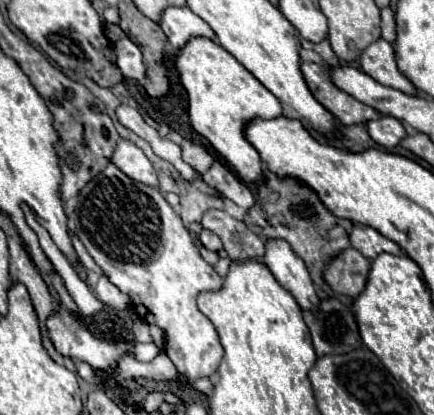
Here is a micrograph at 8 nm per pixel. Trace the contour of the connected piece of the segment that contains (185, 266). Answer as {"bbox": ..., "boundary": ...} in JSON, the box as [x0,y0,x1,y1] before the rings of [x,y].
{"bbox":[75,162,223,380],"boundary":[[[109,162],[109,166],[79,192],[79,204],[75,208],[75,214],[79,218],[77,238],[85,244],[93,260],[103,268],[105,276],[121,292],[131,296],[137,314],[147,324],[155,324],[165,332],[165,354],[171,358],[175,368],[191,380],[203,376],[209,378],[221,364],[223,346],[211,320],[203,316],[197,308],[197,296],[201,292],[219,290],[223,286],[223,278],[215,272],[213,266],[209,266],[201,258],[197,246],[193,244],[193,238],[189,236],[181,218],[167,204],[163,194],[157,188],[133,182],[115,164]]]}

